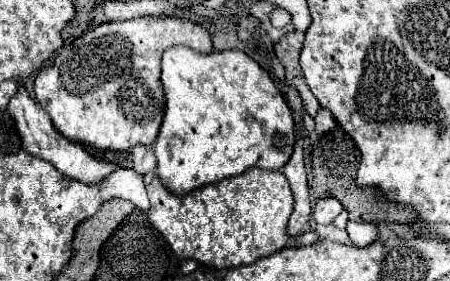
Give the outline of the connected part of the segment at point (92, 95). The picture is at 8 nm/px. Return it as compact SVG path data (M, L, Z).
M138 17L128 21L106 21L70 45L62 47L52 65L42 67L34 91L40 107L50 115L52 123L64 137L82 145L108 151L128 151L132 145L150 145L158 137L164 117L164 87L160 81L160 57L164 49L172 45L186 45L200 53L212 51L212 39L208 33L196 33L196 23L176 17Z

